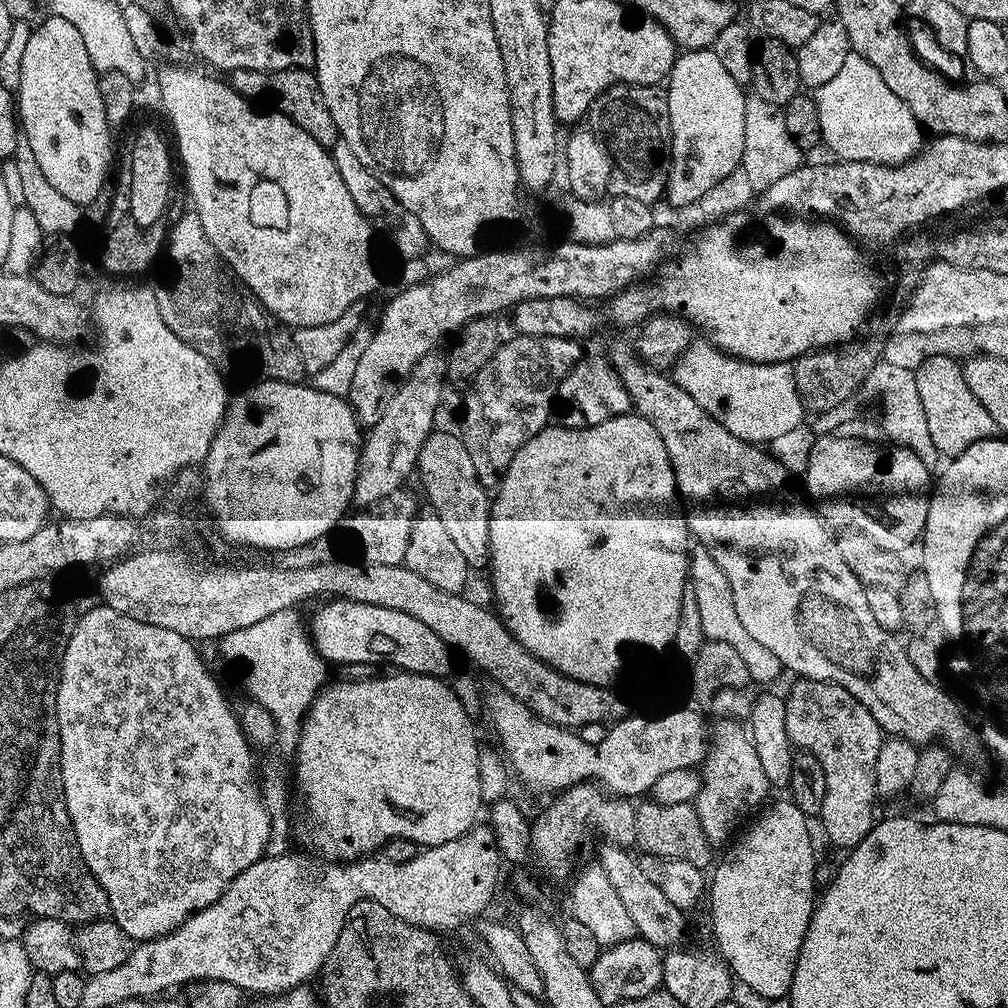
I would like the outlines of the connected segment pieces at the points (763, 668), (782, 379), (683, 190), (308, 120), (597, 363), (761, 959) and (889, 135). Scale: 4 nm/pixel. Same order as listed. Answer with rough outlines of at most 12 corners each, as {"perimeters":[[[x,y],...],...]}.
{"perimeters":[[[691,549],[688,583],[709,640],[726,642],[749,678],[772,684],[782,665],[746,634],[726,574]],[[700,338],[670,375],[747,444],[806,416],[793,365],[755,364]],[[711,48],[666,99],[666,200],[688,210],[741,167],[746,92]],[[234,68],[226,83],[302,126],[319,144],[338,133],[315,71]],[[588,356],[562,378],[559,423],[594,427],[633,411],[607,359]],[[791,799],[710,876],[720,959],[792,991],[818,856]],[[851,51],[815,89],[837,161],[905,164],[922,147],[910,106]]]}

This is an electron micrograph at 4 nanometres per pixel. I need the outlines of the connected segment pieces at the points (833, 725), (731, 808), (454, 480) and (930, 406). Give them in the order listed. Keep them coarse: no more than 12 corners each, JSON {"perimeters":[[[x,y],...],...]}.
{"perimeters":[[[795,681],[793,749],[821,763],[836,848],[866,838],[880,724],[842,686]],[[711,729],[694,807],[720,846],[761,811],[770,785],[749,729]],[[455,431],[415,471],[469,569],[488,562],[490,496]],[[959,359],[915,369],[928,429],[974,446],[998,429]]]}

